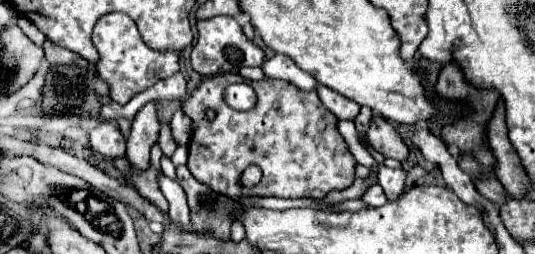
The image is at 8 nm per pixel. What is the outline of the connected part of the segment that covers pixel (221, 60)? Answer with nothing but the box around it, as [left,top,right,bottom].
[192,17,264,77]

